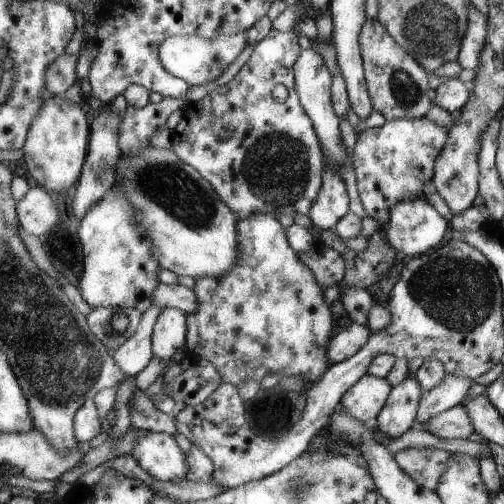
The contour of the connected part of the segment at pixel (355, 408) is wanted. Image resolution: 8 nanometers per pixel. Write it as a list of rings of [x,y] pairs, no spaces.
[[[363,375],[343,394],[339,409],[363,424],[372,424],[389,398],[391,385],[386,378]]]

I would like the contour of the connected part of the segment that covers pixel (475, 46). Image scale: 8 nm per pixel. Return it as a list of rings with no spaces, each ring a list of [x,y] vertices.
[[[469,4],[466,31],[461,39],[456,61],[462,69],[476,70],[486,38],[486,15]]]

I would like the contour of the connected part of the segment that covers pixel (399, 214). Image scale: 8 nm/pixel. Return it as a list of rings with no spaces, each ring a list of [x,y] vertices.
[[[422,195],[421,197],[413,197],[395,203],[391,207],[389,219],[382,233],[389,247],[406,257],[414,257],[440,246],[441,238],[445,236],[445,230],[448,229],[449,223],[439,216],[431,203]]]

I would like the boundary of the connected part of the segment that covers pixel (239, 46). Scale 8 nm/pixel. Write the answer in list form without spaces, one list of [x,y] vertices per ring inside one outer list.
[[[244,31],[236,35],[217,35],[210,39],[197,35],[171,35],[164,38],[158,46],[158,57],[169,74],[184,80],[190,87],[215,80],[243,50],[245,42]]]

